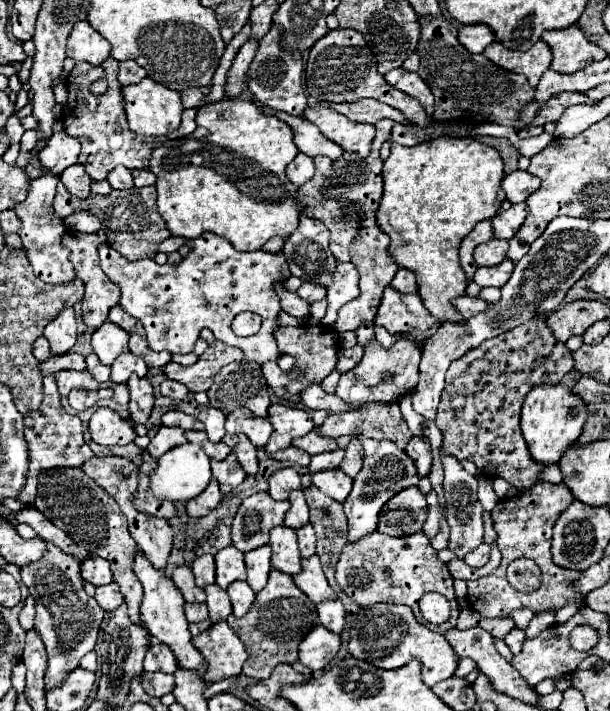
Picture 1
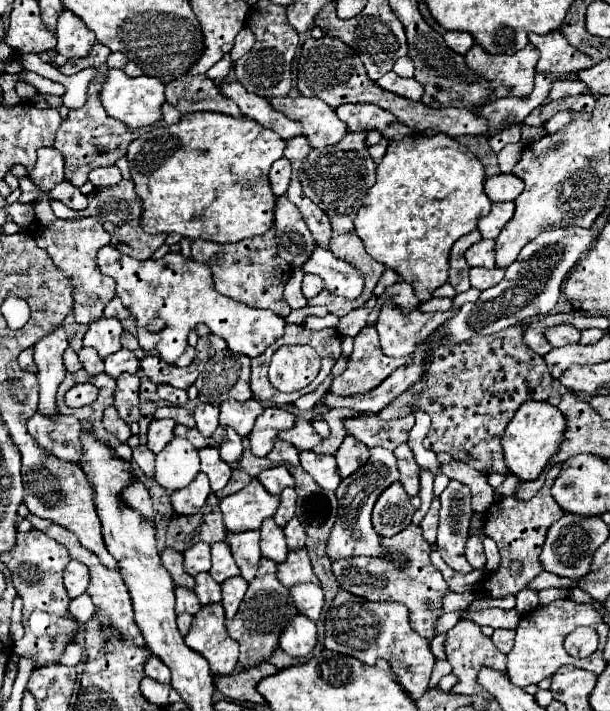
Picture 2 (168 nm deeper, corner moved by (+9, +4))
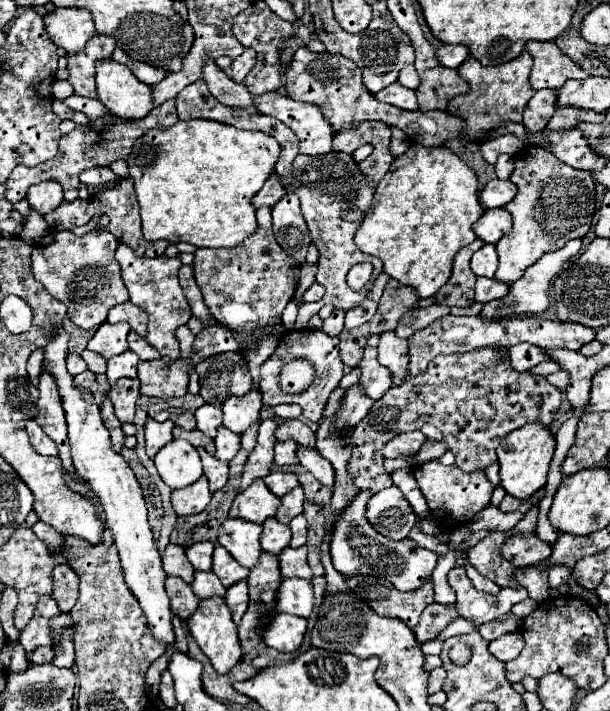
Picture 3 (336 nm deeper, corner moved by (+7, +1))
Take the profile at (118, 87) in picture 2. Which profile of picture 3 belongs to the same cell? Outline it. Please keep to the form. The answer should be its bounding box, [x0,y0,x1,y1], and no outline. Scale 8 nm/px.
[95,63,153,119]

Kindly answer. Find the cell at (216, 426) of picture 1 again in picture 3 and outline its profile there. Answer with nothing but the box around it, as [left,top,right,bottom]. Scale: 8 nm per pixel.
[195,403,223,439]

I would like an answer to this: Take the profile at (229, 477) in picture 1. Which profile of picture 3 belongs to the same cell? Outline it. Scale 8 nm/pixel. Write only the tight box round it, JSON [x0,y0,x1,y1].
[197,447,229,491]

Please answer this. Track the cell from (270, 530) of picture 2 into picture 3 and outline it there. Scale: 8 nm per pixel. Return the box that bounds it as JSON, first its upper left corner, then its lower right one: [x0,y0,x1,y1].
[261,517,291,555]

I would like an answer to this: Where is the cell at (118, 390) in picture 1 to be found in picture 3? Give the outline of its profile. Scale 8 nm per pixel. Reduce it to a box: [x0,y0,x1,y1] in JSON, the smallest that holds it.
[73,371,109,397]

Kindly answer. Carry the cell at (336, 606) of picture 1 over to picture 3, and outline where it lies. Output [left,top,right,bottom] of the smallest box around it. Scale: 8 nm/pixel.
[277,579,315,617]

